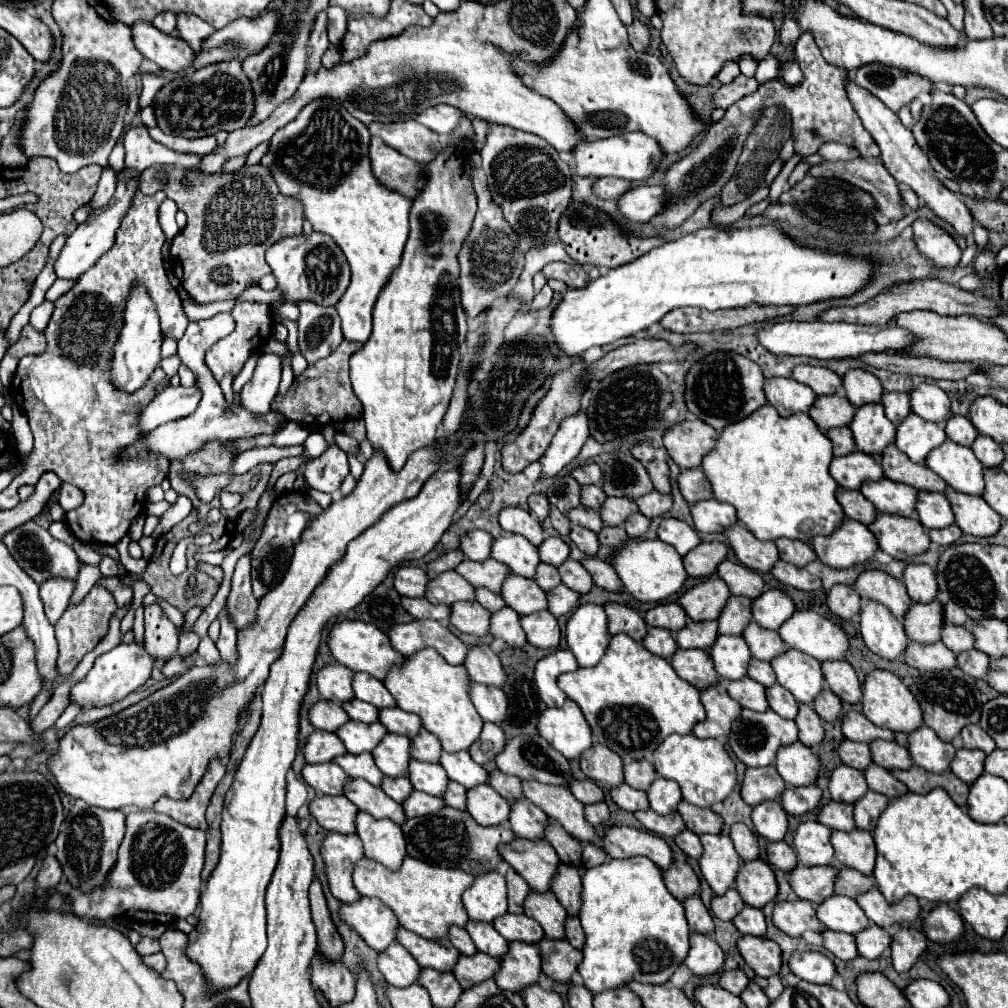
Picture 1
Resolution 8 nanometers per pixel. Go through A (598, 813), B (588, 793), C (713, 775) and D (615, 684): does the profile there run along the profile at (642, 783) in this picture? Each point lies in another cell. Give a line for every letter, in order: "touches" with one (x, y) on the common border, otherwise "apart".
A: apart
B: apart
C: touches (653, 769)
D: touches (638, 759)

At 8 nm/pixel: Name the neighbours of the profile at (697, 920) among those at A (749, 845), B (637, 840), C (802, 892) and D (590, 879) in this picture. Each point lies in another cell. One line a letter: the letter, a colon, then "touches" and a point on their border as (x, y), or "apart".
A: apart
B: apart
C: apart
D: touches (685, 915)

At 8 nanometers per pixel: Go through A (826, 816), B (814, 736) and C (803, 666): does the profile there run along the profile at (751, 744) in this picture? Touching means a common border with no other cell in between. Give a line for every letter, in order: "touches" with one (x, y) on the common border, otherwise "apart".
A: apart
B: touches (797, 729)
C: apart

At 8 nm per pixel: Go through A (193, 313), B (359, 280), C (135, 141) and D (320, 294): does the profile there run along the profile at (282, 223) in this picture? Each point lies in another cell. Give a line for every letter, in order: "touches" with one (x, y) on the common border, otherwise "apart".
A: touches (212, 302)
B: touches (283, 192)
C: touches (169, 164)
D: touches (272, 244)

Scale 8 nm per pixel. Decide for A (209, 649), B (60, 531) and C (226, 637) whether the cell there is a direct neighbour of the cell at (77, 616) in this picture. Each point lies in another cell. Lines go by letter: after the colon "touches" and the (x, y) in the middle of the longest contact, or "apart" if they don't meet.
A: apart
B: apart
C: apart

